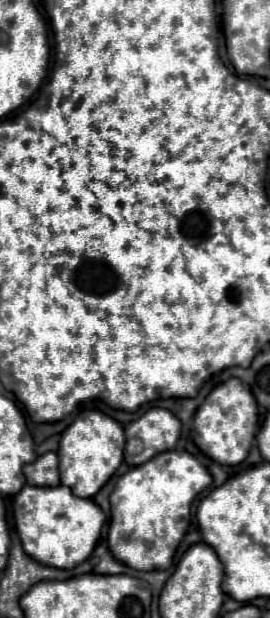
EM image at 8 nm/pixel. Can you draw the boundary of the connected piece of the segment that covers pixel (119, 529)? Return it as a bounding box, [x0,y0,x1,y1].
[107,451,211,571]

